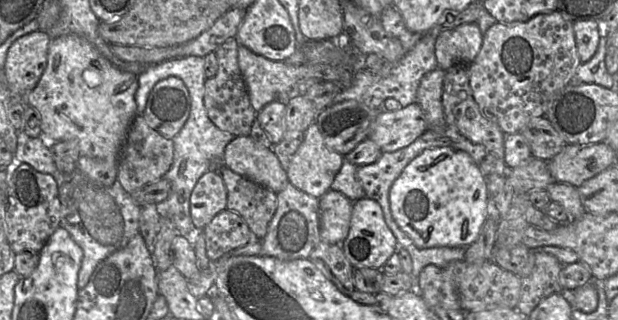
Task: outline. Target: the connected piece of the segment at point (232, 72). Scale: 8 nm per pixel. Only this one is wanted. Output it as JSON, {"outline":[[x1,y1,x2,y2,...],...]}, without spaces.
{"outline":[[236,37,229,38,214,52,218,62,216,75,205,81,204,107,212,123,221,131,233,136,248,136,256,111,252,107,245,82,238,65,238,46]]}

